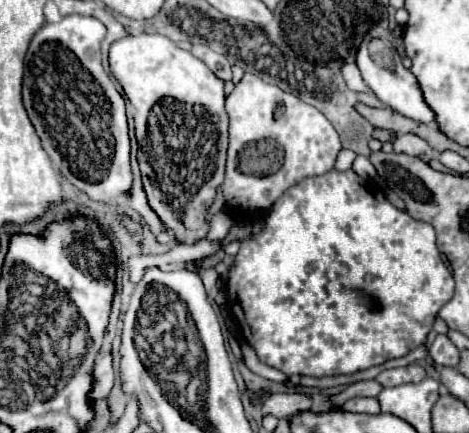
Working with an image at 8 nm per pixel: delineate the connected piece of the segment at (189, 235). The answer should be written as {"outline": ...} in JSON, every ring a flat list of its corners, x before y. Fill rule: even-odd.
{"outline":[[129,35,119,39,109,49,109,65,113,77,121,83,127,99,131,101,135,115,135,137,139,143,137,161,143,177,143,191,149,207,157,213,163,227,173,233,177,243,197,243,207,237,211,215,209,209,215,201,217,189,225,177,227,143,229,143,229,117,225,113,223,81,231,79,231,63,209,49,207,45,193,45,189,51,179,49,171,39,163,35]]}

